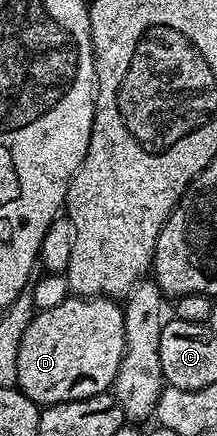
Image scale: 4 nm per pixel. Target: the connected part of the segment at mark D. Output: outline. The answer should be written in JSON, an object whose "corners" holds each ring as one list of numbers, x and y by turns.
{"corners":[[103,295,66,298,29,319,18,345,16,387,44,407,103,395,116,382,125,345,124,308,117,300]]}

